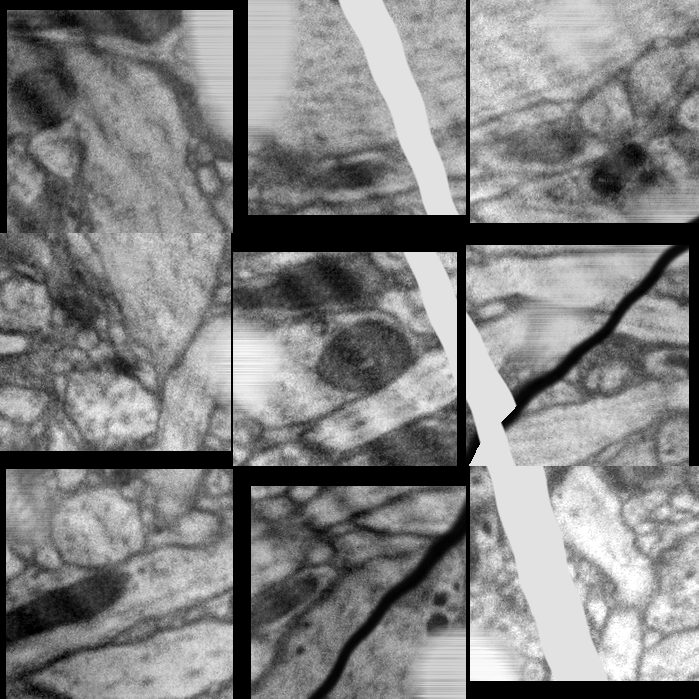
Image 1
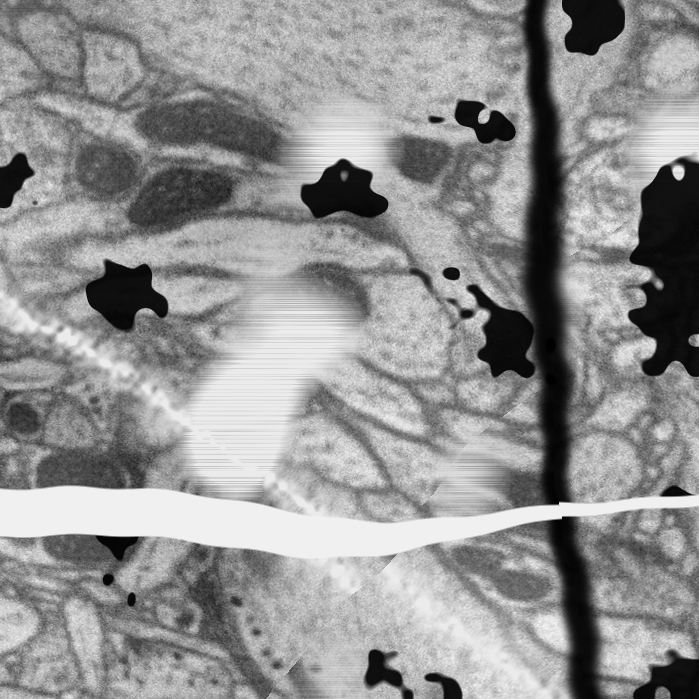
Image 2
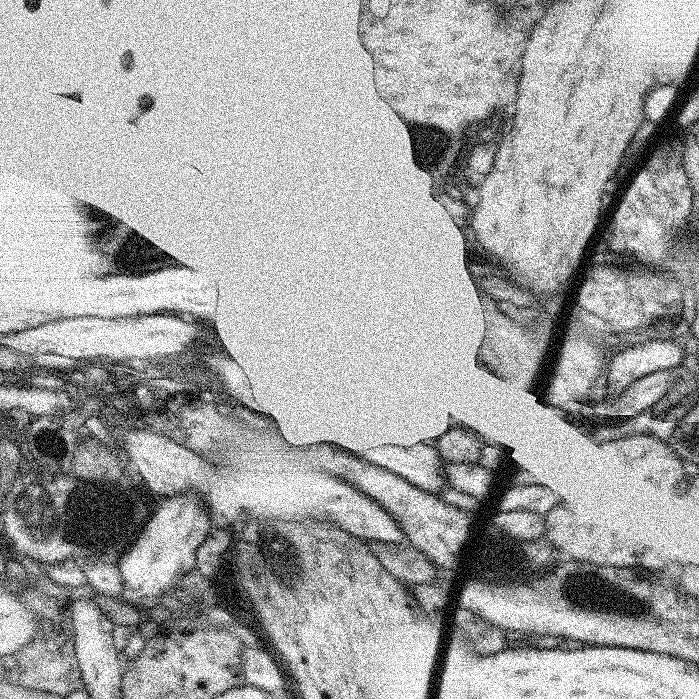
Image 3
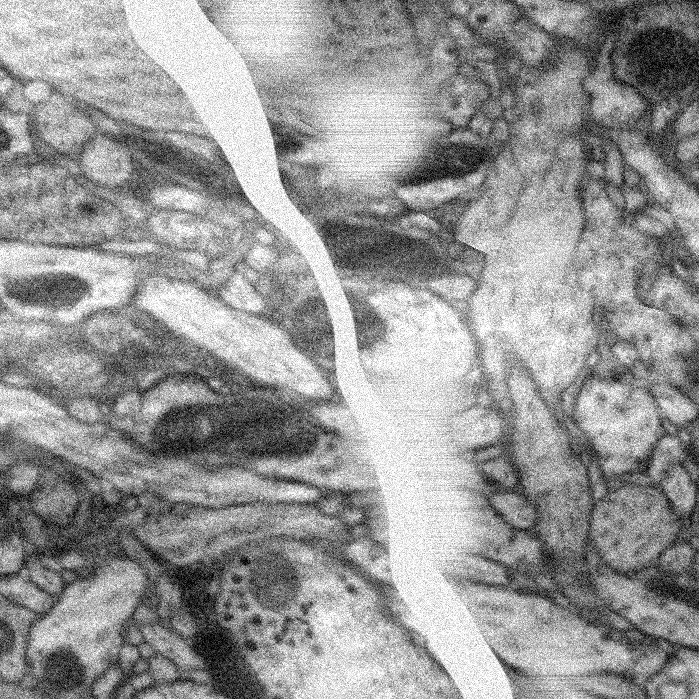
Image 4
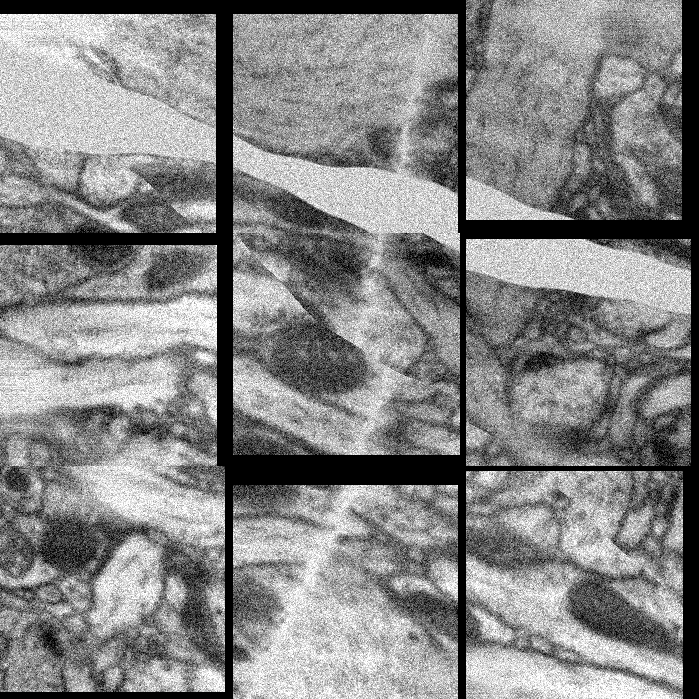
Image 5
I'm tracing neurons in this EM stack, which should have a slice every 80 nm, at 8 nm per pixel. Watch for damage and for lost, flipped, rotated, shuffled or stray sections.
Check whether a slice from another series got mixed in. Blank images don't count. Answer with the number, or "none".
none

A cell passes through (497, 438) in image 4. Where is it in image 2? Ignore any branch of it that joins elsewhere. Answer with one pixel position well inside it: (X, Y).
(482, 396)

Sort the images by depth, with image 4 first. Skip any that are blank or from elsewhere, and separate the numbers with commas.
4, 1, 5, 3, 2

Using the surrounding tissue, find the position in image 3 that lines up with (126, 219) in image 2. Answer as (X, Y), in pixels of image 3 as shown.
(104, 269)

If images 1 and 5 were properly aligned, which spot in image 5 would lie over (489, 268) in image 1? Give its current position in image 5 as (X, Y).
(211, 312)

